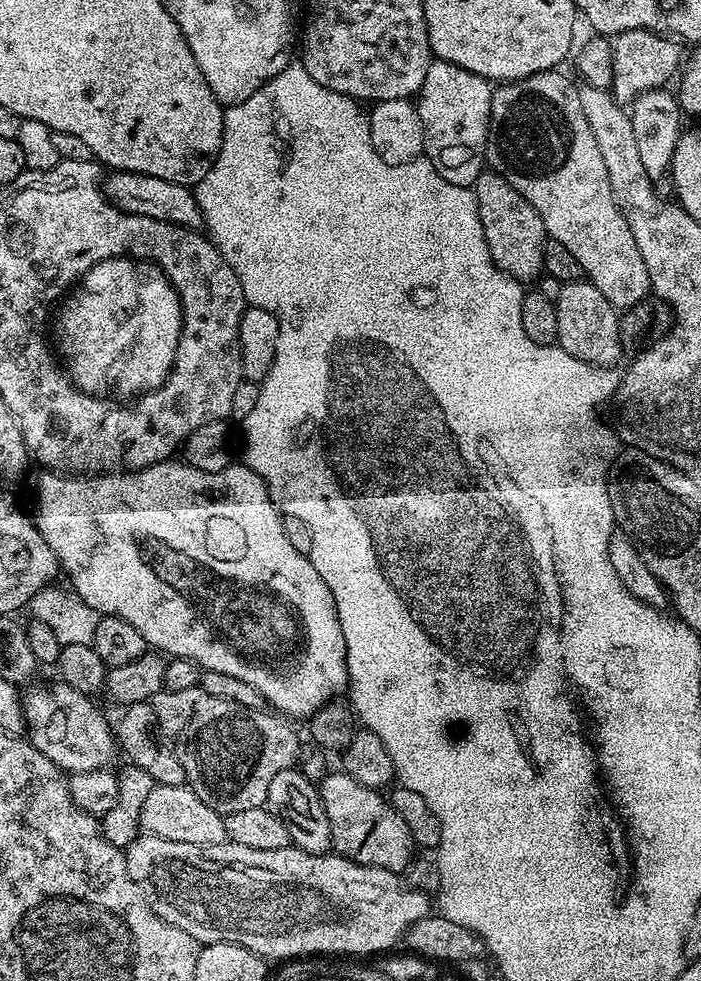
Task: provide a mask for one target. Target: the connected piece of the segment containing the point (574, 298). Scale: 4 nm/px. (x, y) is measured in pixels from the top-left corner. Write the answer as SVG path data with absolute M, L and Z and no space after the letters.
M578 279L573 284L563 285L555 302L558 314L556 344L559 348L597 368L611 368L621 363L618 309L608 301L606 294L602 294L602 290L598 290L598 286L589 284L587 279Z

